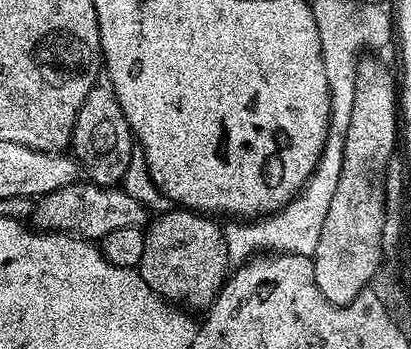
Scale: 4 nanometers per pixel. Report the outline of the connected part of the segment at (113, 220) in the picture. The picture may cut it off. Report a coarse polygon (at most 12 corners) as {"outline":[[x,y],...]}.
{"outline":[[75,182],[37,197],[29,223],[101,242],[145,225],[125,187]]}

